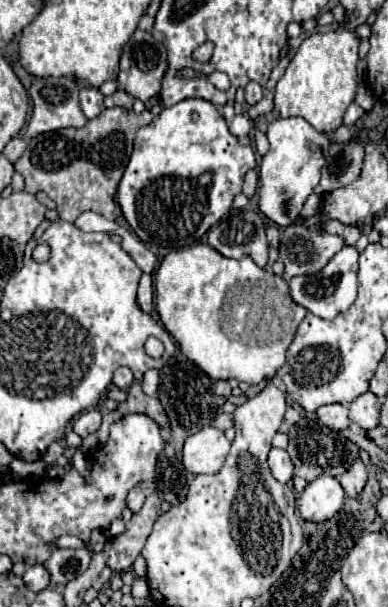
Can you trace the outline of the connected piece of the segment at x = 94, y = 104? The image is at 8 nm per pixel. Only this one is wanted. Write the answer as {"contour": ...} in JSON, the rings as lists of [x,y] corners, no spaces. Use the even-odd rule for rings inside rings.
{"contour":[[[95,87],[81,89],[81,93],[79,93],[79,105],[81,105],[81,111],[85,113],[87,119],[95,119],[105,109],[103,107],[103,95]]]}

